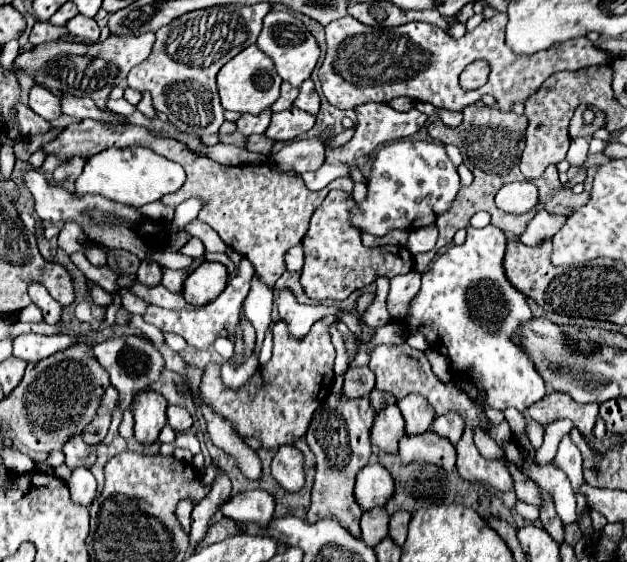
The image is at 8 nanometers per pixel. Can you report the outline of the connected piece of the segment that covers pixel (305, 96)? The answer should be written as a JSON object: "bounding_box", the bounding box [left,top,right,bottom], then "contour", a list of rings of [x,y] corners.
{"bounding_box":[295,80,319,114],"contour":[[[305,80],[301,84],[301,92],[299,98],[295,100],[295,106],[309,112],[309,114],[317,114],[319,112],[319,94],[315,92],[313,80]]]}

